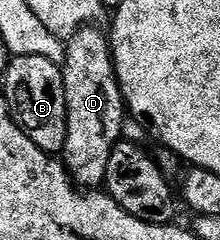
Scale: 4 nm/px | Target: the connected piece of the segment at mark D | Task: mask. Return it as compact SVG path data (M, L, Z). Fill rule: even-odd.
M85 26L67 37L62 65L68 119L62 159L69 176L84 190L96 190L103 185L110 154L124 135L126 119L124 96L120 93L116 64L112 60L112 45L109 37L98 29Z

